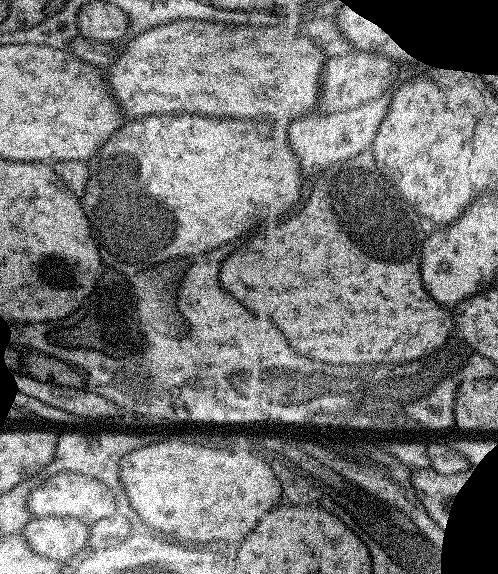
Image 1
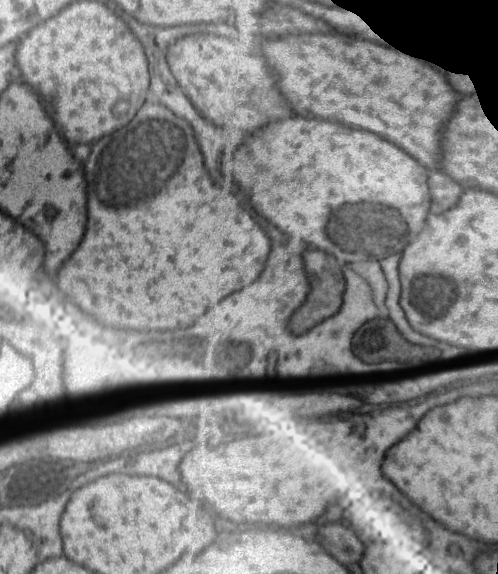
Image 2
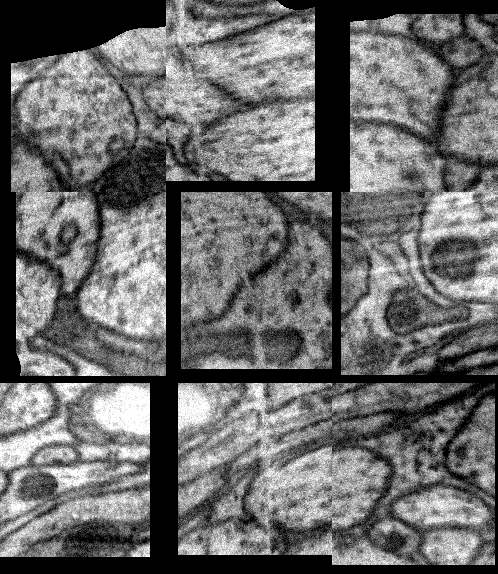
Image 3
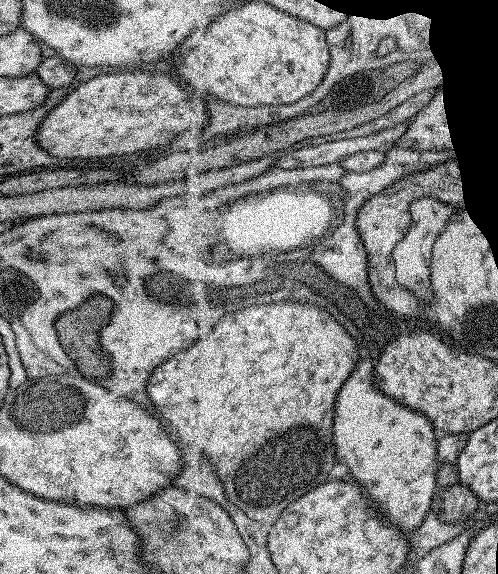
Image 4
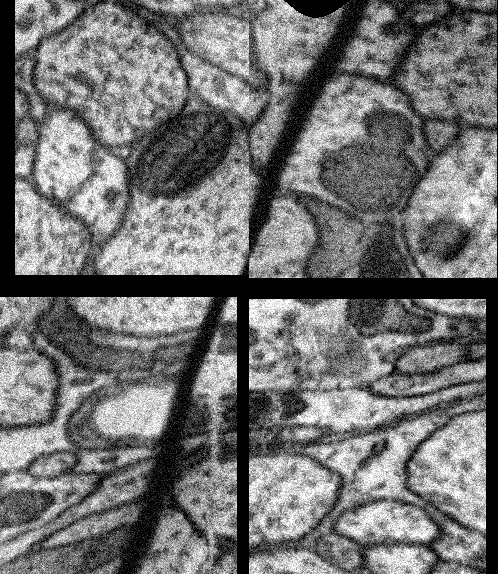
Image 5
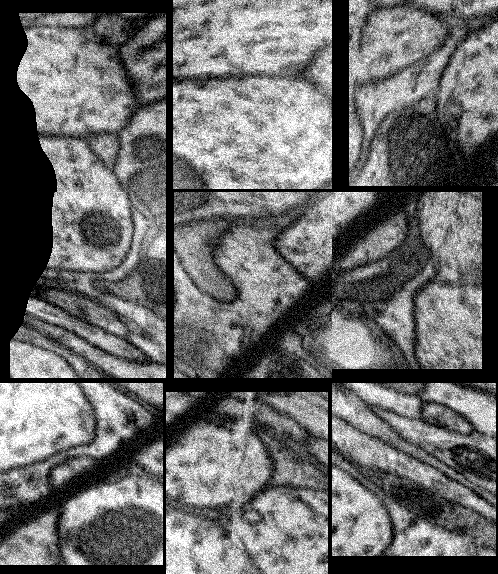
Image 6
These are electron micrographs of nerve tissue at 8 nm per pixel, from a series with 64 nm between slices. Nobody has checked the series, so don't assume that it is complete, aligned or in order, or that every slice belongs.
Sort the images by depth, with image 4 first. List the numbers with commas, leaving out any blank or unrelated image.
4, 2, 3, 6, 5, 1

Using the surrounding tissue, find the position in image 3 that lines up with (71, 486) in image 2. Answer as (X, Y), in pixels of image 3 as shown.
(129, 545)

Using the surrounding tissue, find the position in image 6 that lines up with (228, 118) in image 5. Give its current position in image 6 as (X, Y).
(397, 119)

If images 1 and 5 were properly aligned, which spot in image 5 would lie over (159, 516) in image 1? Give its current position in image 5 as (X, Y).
(285, 527)

